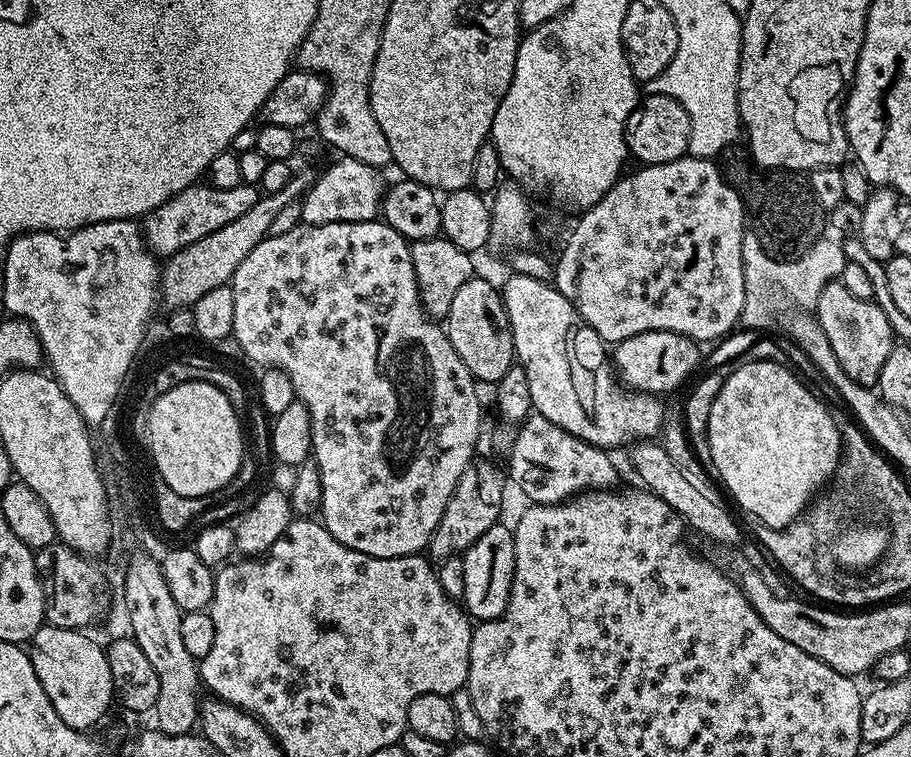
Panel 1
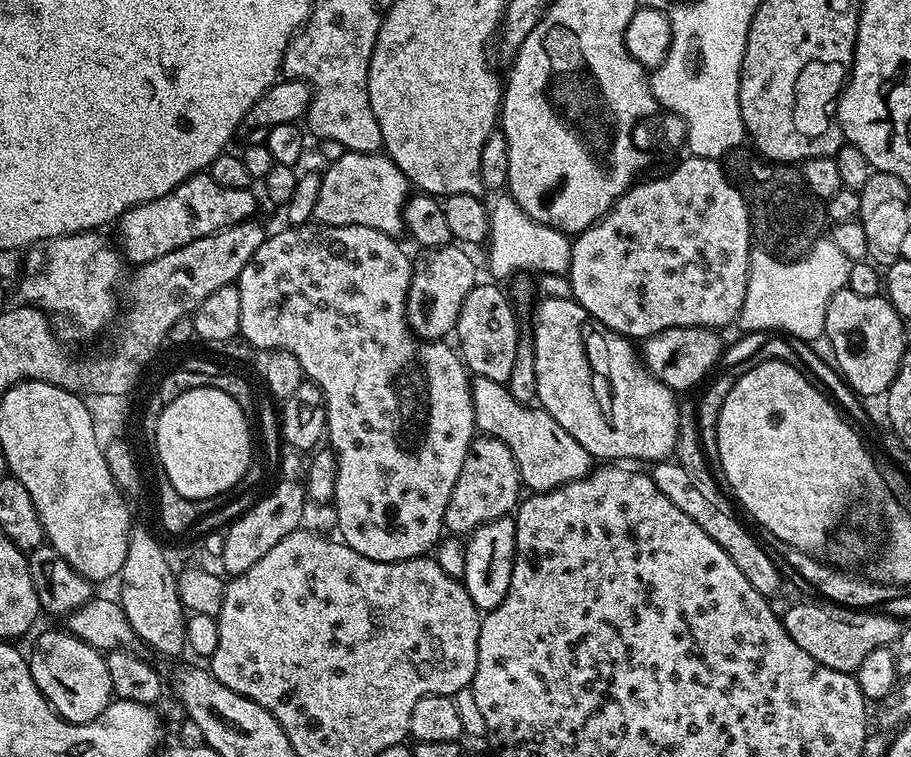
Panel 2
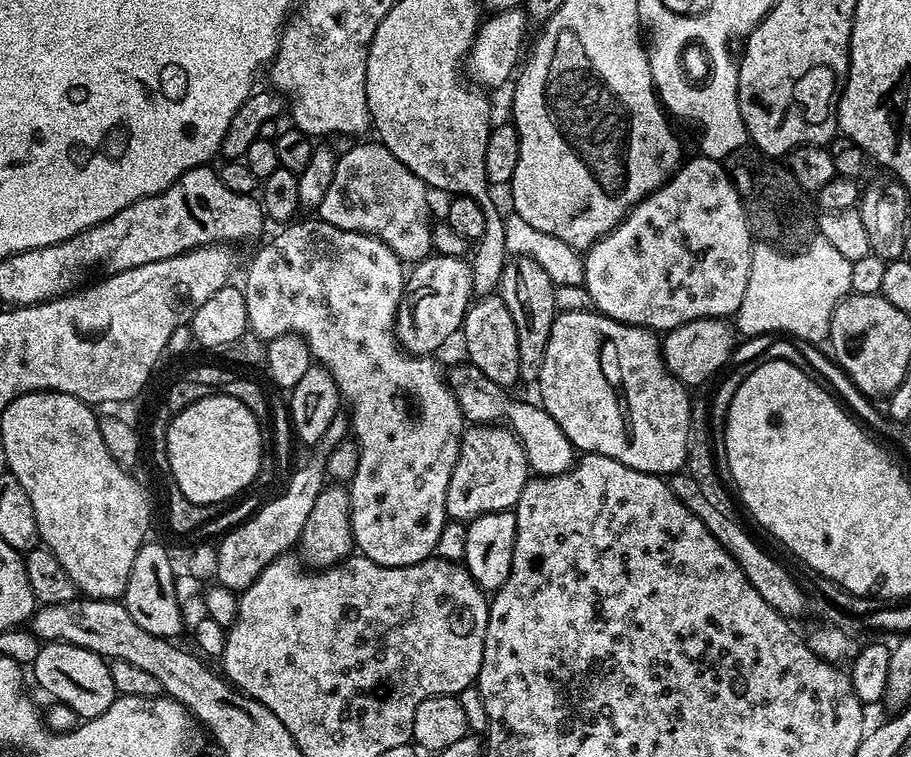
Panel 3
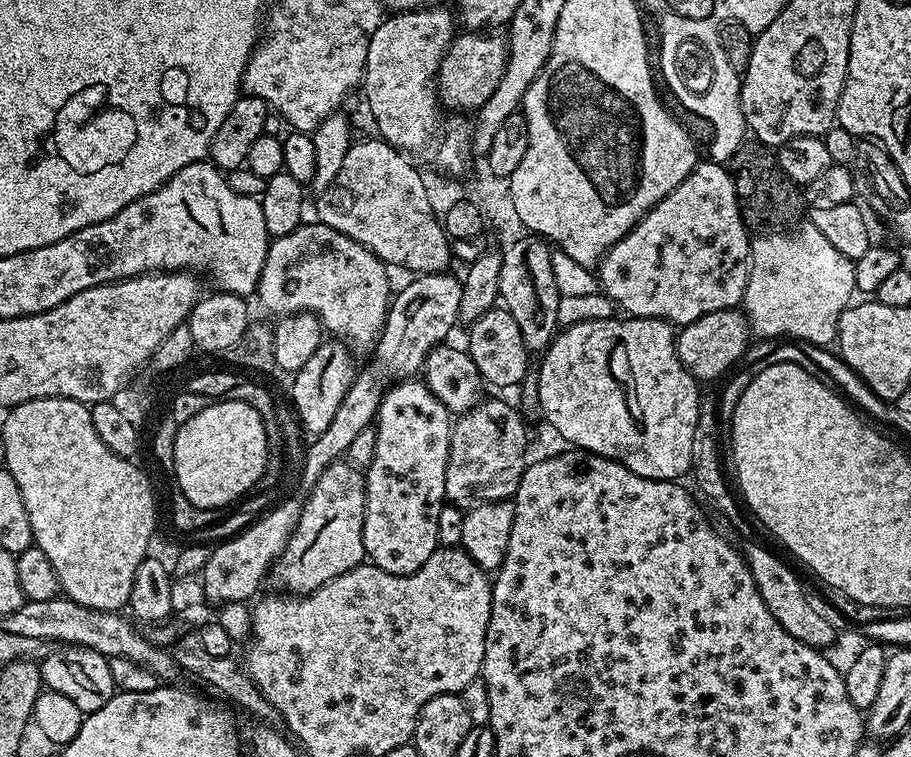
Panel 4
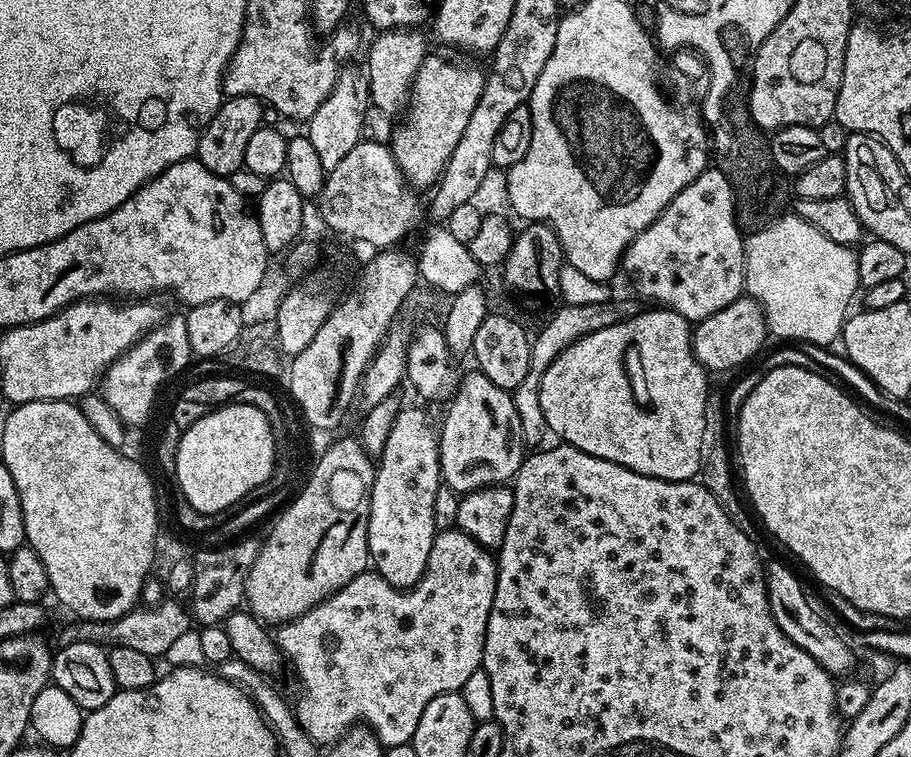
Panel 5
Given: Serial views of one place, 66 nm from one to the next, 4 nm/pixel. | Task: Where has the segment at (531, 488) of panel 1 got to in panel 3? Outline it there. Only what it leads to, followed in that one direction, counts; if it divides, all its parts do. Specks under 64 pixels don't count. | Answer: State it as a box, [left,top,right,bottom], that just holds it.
[447,362,574,476]

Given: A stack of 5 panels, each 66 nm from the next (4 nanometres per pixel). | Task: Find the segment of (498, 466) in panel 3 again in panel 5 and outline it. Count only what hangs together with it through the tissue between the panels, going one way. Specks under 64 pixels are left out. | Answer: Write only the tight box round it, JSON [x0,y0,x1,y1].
[440,370,526,494]

